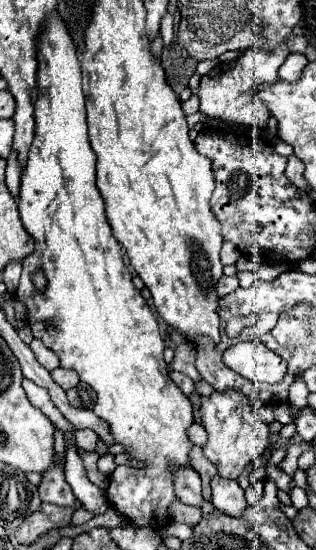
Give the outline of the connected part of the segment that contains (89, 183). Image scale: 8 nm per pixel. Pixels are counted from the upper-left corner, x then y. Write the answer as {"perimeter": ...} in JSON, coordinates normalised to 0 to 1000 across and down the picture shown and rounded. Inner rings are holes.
{"perimeter":[[[171,29],[152,36],[152,51],[139,55],[139,62],[127,62],[127,73],[120,73],[120,102],[127,102],[127,113],[120,113],[120,160],[146,160],[146,164],[127,164],[127,175],[120,182],[108,185],[108,211],[114,211],[114,247],[108,247],[108,258],[101,258],[101,269],[89,276],[89,298],[70,313],[70,331],[63,331],[63,367],[57,367],[57,385],[63,385],[63,396],[70,396],[70,407],[82,415],[82,422],[108,433],[114,440],[114,451],[95,465],[82,465],[70,473],[70,502],[63,502],[63,516],[57,516],[57,527],[51,527],[51,545],[63,545],[63,553],[82,556],[82,589],[101,596],[101,607],[108,615],[127,615],[165,640],[184,644],[190,651],[190,665],[196,669],[215,669],[215,673],[234,673],[247,676],[253,691],[285,698],[297,705],[297,713],[310,716],[310,727],[304,727],[304,738],[297,738],[297,753],[310,760],[323,760],[342,775],[348,775],[348,785],[354,785],[354,796],[367,807],[380,807],[392,815],[392,822],[405,825],[405,833],[418,836],[449,836],[456,847],[449,851],[424,851],[424,847],[367,847],[367,855],[354,858],[348,865],[348,884],[342,884],[342,913],[380,927],[424,956],[443,956],[443,960],[519,960],[532,949],[538,949],[538,931],[532,931],[532,920],[544,913],[563,909],[557,895],[551,895],[551,855],[563,851],[589,851],[601,847],[601,818],[614,815],[614,807],[601,804],[595,796],[595,778],[614,771],[614,745],[608,745],[608,731],[601,724],[544,695],[538,687],[538,673],[532,673],[532,662],[519,658],[519,618],[506,615],[506,604],[500,604],[500,585],[481,571],[481,564],[468,560],[462,545],[449,542],[443,527],[424,524],[418,516],[418,502],[411,495],[399,491],[392,484],[392,473],[386,473],[386,451],[373,444],[373,436],[354,429],[354,418],[348,418],[348,407],[335,400],[335,382],[329,382],[329,364],[316,356],[316,345],[304,338],[304,280],[297,273],[285,269],[285,255],[278,255],[278,233],[272,233],[272,193],[266,193],[266,167],[259,167],[259,131],[253,131],[253,113],[247,113],[247,102],[241,102],[241,87],[234,87],[234,76],[203,47],[203,40]],[[108,495],[133,495],[152,509],[146,524],[139,527],[120,527],[101,513],[101,498]]]}

